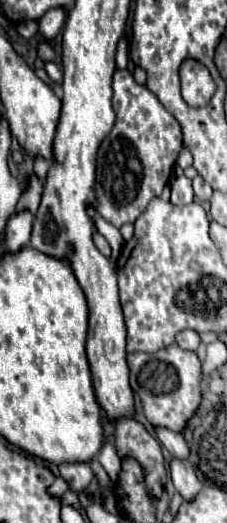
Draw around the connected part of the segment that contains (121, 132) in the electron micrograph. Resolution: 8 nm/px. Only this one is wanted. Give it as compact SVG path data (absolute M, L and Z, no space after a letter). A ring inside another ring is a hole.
M116 71L112 89L116 123L98 149L94 189L98 195L98 213L114 227L122 227L124 223L134 223L150 199L162 193L182 147L182 129L158 97L134 81L130 71Z

